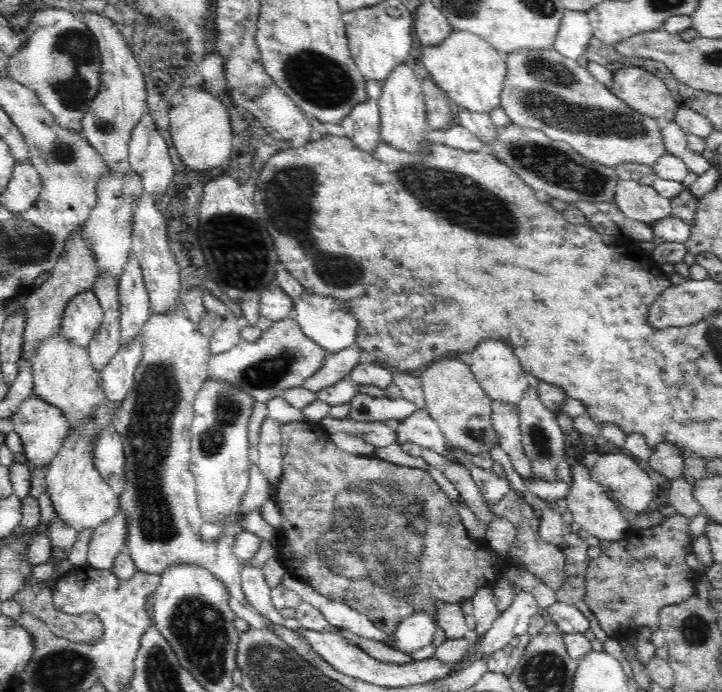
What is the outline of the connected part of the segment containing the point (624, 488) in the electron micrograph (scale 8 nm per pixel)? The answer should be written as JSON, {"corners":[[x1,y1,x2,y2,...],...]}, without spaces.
{"corners":[[608,452,593,471,609,488,613,498,633,513,646,512,653,498,653,480,633,456]]}

